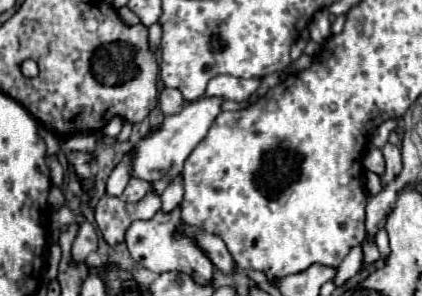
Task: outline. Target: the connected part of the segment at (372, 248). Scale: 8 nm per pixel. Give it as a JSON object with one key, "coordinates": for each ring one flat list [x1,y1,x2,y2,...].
{"coordinates":[[368,239,362,243,364,247,364,261,362,261,362,267,368,267,372,263,376,263,380,259,380,253,378,253,378,247,374,243,368,243]]}

